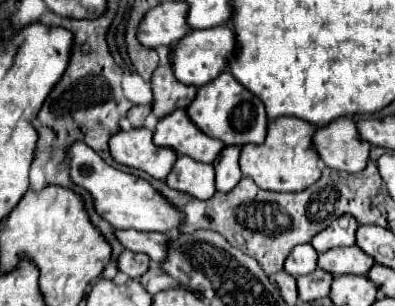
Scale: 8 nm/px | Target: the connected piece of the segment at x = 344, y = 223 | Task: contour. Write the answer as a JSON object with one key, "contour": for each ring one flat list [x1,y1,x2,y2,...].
{"contour":[[341,216,329,228,319,232,311,240,311,246,317,252,325,252,325,250,339,248,339,246,353,246,355,244,355,230,357,230,357,226,359,224,357,224,357,220,353,216]]}

